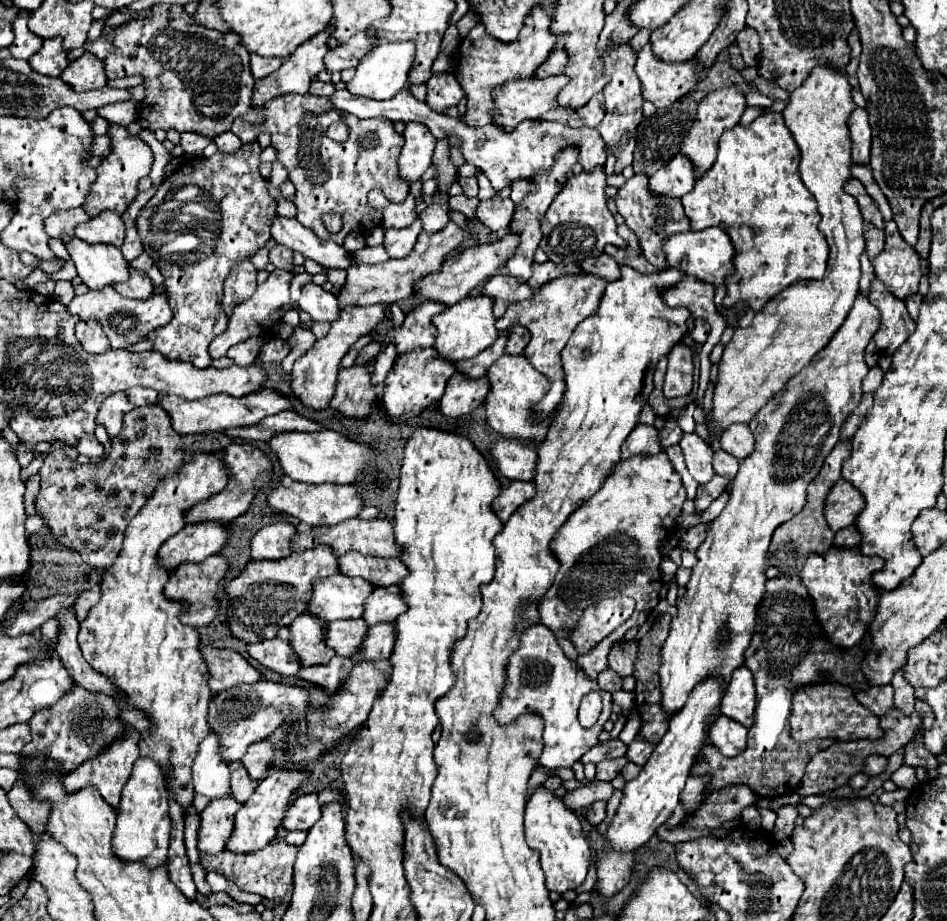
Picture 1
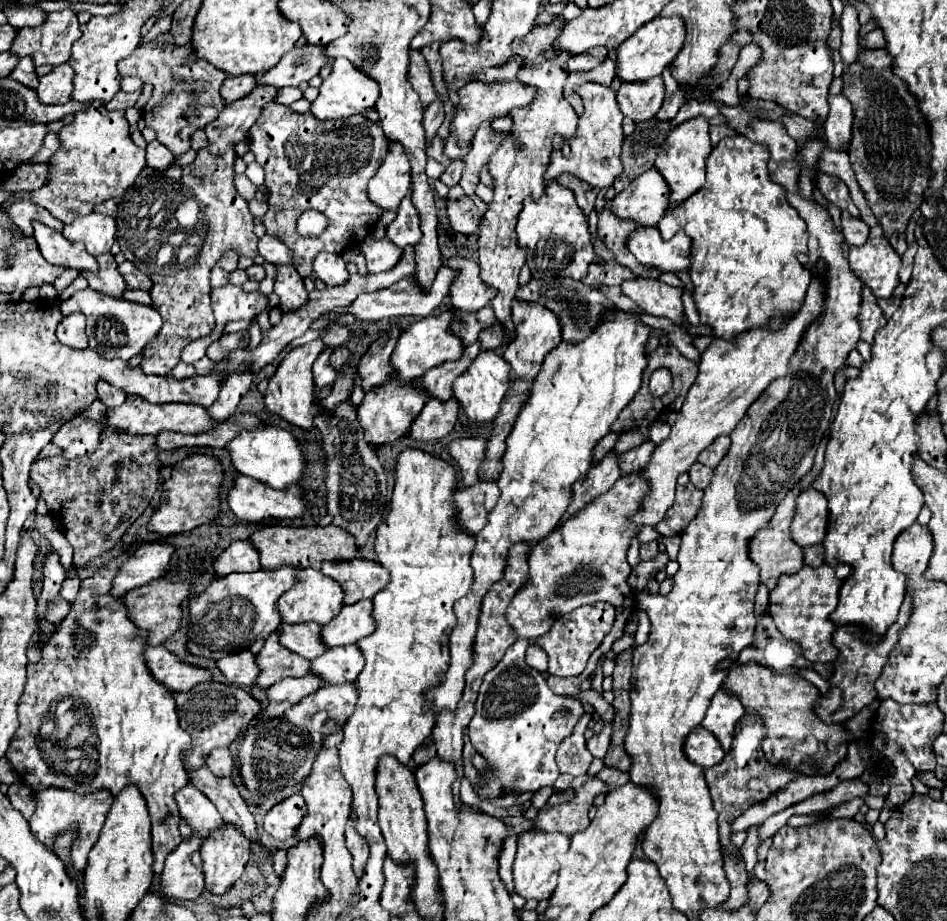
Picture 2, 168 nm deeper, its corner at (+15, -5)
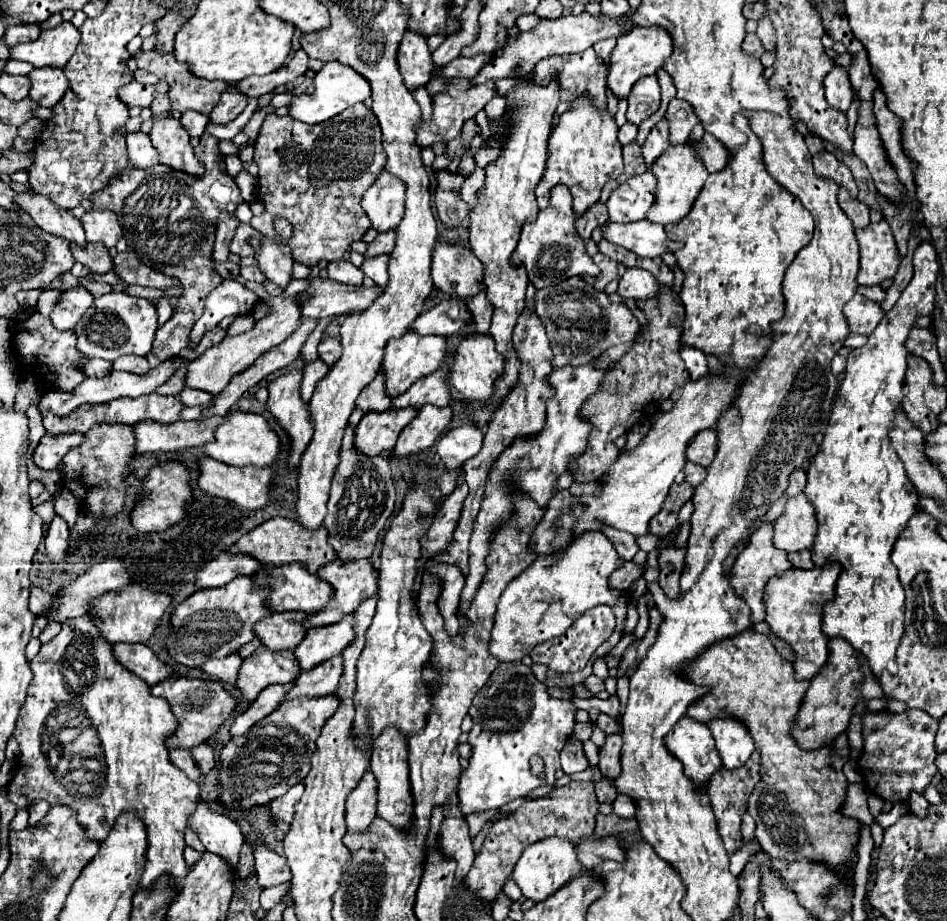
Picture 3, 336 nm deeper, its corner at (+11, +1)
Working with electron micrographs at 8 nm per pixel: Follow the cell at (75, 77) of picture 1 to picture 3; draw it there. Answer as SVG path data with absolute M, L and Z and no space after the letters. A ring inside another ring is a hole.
M32 69L30 77L30 99L42 107L52 107L68 89L68 79L62 69Z

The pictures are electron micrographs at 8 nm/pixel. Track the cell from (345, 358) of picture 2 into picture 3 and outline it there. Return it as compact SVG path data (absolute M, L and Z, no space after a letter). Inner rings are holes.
M324 337L318 345L318 357L326 363L326 365L334 365L340 359L342 353L342 345L338 339L334 337Z

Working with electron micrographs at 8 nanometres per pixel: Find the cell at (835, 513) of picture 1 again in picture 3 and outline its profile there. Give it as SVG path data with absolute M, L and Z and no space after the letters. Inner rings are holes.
M804 493L788 499L782 515L774 521L774 545L786 553L810 549L816 537L816 515Z

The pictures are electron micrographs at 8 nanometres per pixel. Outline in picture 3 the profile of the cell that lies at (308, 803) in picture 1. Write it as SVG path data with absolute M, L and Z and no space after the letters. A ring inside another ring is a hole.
M302 783L290 787L290 791L286 795L282 795L280 799L274 799L270 803L270 813L274 817L290 823L292 821L292 815L294 815L294 805L296 805L296 801L300 801L302 793L304 793L304 785Z

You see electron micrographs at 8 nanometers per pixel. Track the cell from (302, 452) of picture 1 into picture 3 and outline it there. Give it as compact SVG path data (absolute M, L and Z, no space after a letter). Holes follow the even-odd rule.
M234 411L228 413L226 421L220 423L214 431L214 443L208 443L202 447L202 453L210 459L222 461L226 465L242 467L242 465L256 465L256 467L272 467L276 457L278 457L280 445L276 433L270 429L266 419L256 413L244 413L244 411Z

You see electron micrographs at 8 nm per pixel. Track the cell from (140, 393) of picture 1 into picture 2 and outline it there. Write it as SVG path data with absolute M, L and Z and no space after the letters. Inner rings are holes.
M98 383L98 399L104 401L108 407L118 407L120 403L124 403L128 395L122 391L122 389L116 389L112 387L110 383Z

